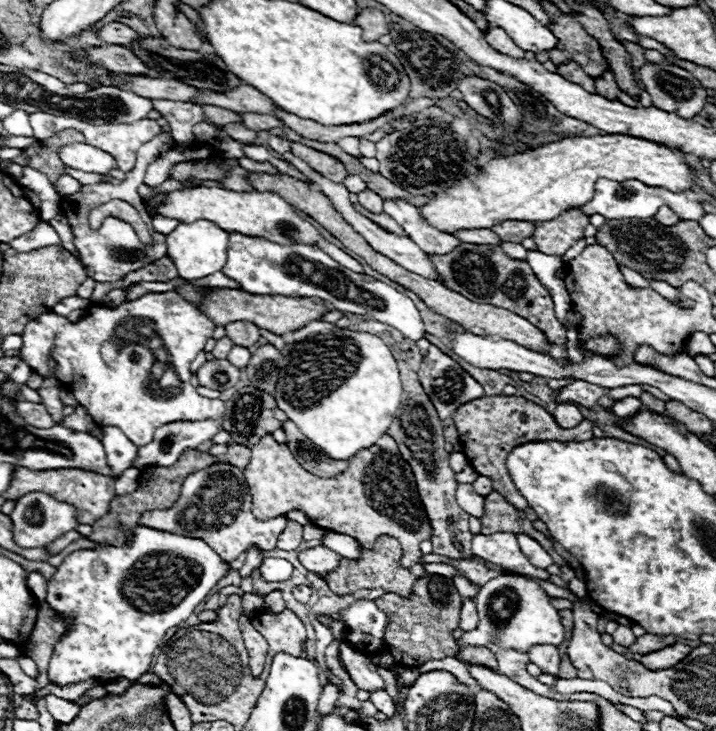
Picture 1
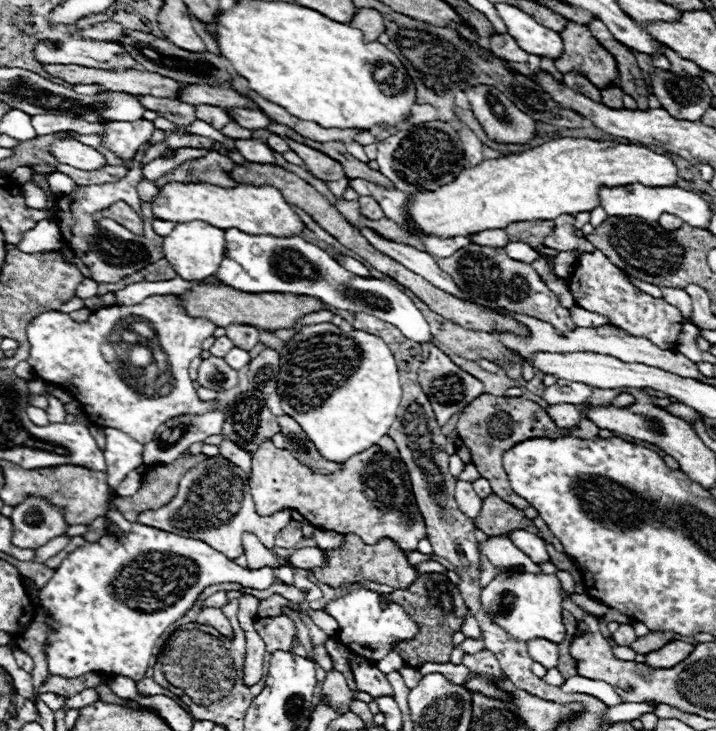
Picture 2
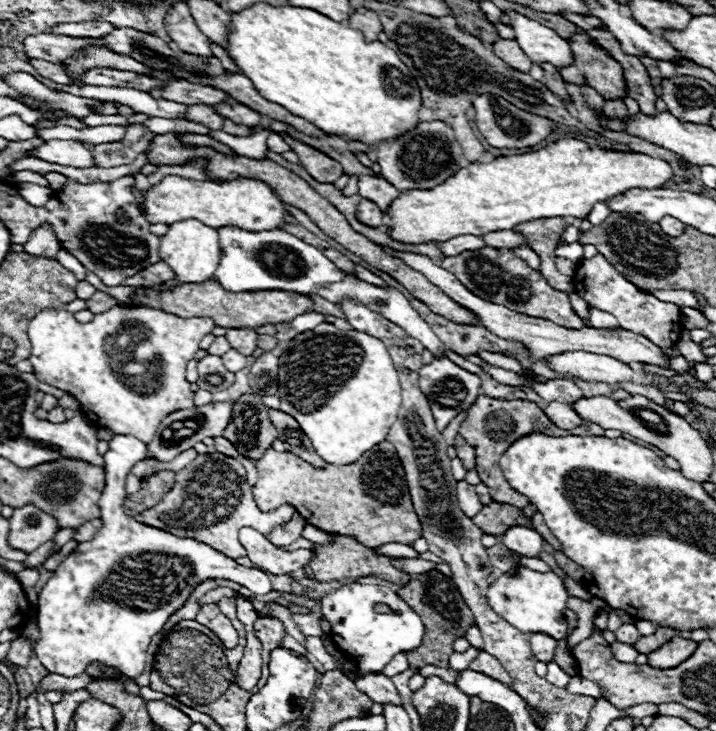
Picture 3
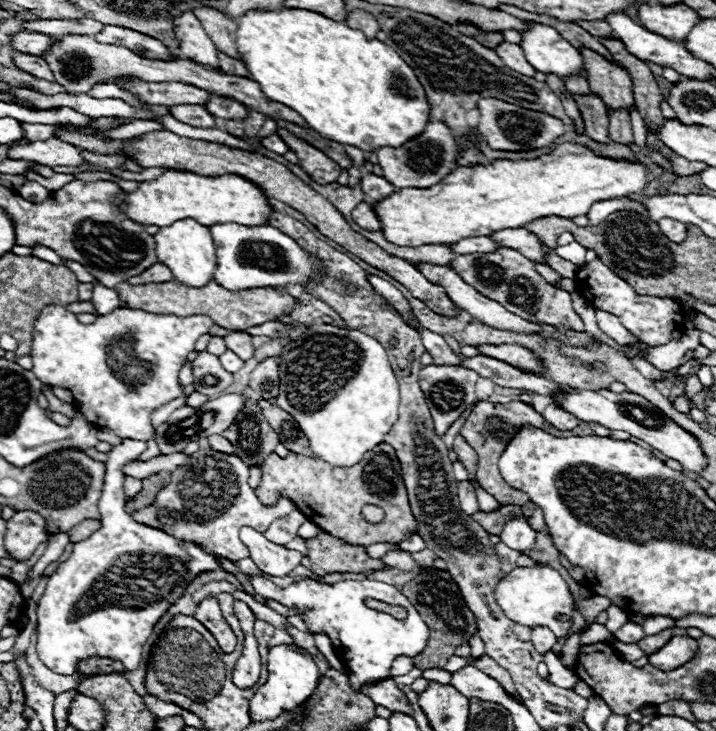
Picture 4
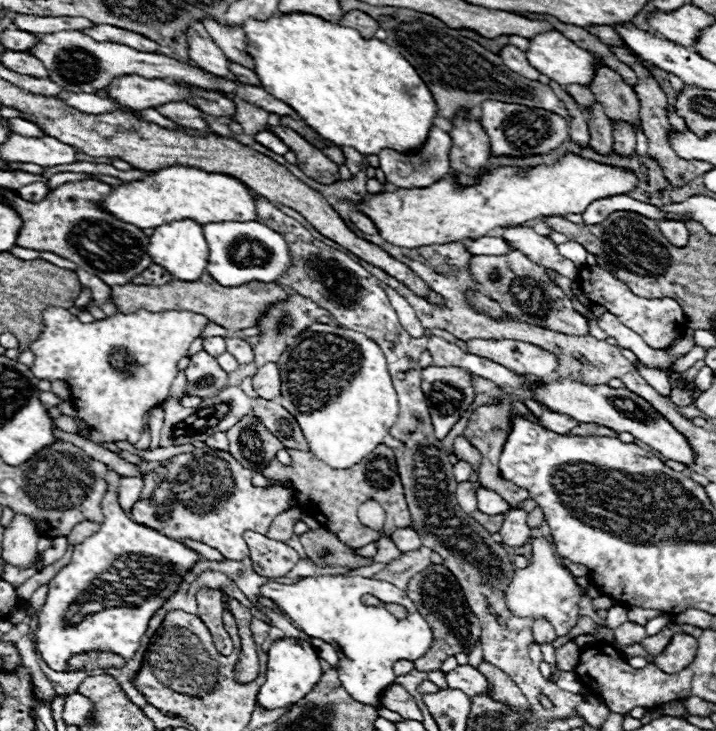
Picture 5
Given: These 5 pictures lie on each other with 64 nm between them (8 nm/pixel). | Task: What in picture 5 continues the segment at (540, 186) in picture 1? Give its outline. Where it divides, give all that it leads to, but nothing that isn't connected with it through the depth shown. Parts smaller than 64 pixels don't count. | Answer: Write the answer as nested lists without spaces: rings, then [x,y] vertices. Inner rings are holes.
[[[564,154],[554,164],[532,168],[498,166],[478,176],[474,186],[460,188],[456,176],[446,176],[430,188],[392,190],[362,200],[356,208],[374,220],[380,236],[400,248],[418,248],[430,244],[460,242],[486,236],[496,228],[522,226],[540,216],[582,214],[588,204],[600,198],[632,192],[638,184],[634,172],[598,164],[580,154]]]

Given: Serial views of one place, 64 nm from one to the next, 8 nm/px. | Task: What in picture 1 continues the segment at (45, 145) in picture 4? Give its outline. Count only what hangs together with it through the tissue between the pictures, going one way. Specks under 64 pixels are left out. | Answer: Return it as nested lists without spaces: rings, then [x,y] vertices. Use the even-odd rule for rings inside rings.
[[[68,144],[60,150],[62,162],[74,170],[82,172],[94,172],[106,176],[110,170],[116,168],[116,158],[100,148],[94,148],[90,144]]]

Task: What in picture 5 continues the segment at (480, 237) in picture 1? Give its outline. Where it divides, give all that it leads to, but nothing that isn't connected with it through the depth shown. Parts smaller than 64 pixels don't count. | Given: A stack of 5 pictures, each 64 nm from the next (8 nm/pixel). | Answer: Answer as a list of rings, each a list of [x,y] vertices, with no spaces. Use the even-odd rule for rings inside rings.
[[[516,226],[516,228],[504,228],[500,232],[500,236],[514,248],[518,248],[520,252],[524,252],[530,260],[534,260],[538,266],[544,266],[544,268],[552,268],[556,270],[558,274],[570,278],[570,280],[576,280],[578,276],[578,268],[566,260],[564,256],[558,254],[558,248],[556,244],[546,238],[546,236],[540,236],[536,234],[532,228],[528,226]]]

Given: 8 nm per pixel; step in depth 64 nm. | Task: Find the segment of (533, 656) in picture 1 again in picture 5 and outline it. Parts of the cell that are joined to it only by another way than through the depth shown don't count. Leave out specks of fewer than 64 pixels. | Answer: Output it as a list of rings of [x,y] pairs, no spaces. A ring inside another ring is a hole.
[[[536,620],[532,624],[532,630],[534,630],[534,640],[538,640],[536,644],[540,644],[540,646],[542,644],[552,644],[558,638],[556,632],[554,632],[554,628],[546,620]]]

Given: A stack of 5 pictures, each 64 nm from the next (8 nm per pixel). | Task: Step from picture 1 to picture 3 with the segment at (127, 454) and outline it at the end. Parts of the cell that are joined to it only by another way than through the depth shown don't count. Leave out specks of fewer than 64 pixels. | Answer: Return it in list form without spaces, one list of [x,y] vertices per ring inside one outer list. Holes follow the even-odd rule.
[[[112,436],[108,452],[104,454],[106,488],[100,500],[100,518],[104,524],[90,542],[80,542],[76,546],[76,550],[52,572],[52,578],[40,592],[40,640],[34,652],[48,672],[72,678],[82,674],[88,664],[100,662],[108,668],[116,668],[128,678],[138,678],[144,672],[152,636],[164,628],[168,618],[188,602],[194,588],[204,580],[232,580],[254,594],[272,590],[266,572],[244,568],[204,542],[178,538],[124,514],[124,480],[144,456],[146,444],[138,438]]]

